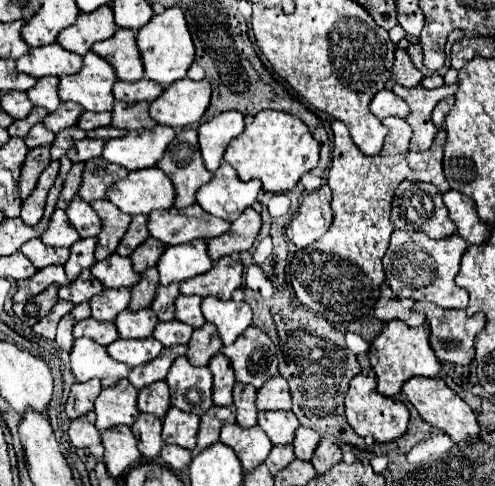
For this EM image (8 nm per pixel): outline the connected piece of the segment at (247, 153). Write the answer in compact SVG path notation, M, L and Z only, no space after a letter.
M261 110L247 124L245 132L235 138L225 150L225 160L237 170L241 180L261 180L267 192L287 192L291 190L303 174L313 170L319 162L319 144L313 140L305 122L297 116L289 116L279 110Z

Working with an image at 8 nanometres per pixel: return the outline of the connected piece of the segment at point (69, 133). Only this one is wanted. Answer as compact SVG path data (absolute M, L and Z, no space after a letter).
M67 128L67 130L59 132L53 146L51 146L51 158L59 160L77 140L81 140L85 136L87 136L87 132L83 128Z

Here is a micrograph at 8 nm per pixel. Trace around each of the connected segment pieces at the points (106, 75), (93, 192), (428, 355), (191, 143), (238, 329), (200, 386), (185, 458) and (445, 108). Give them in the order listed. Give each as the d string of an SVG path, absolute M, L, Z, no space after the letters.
M87 52L83 56L83 70L71 76L59 76L59 98L63 102L71 100L81 104L85 110L111 110L113 108L113 84L117 82L117 74L113 66L97 56L95 52Z
M93 158L85 162L85 172L83 172L83 186L79 188L79 196L85 202L101 200L105 198L107 190L121 178L129 174L127 168L121 168L117 164L111 164L103 158Z
M393 320L385 324L383 332L371 342L369 350L369 362L377 376L377 390L383 396L397 396L403 388L403 384L415 376L425 378L437 378L441 372L441 362L437 360L431 344L429 344L429 328L409 328L401 320Z
M183 128L175 136L157 166L173 182L177 192L175 208L179 210L195 204L197 188L201 188L201 184L207 184L213 178L213 174L203 164L197 132L193 128Z
M205 298L201 302L201 310L207 322L215 324L219 336L225 346L233 344L247 326L251 326L253 312L245 302L221 300L221 298Z
M185 356L169 370L171 404L183 412L203 416L213 406L213 376L209 368L195 368Z
M165 444L161 454L163 454L163 462L173 470L185 470L189 466L189 460L193 460L193 452L185 450L181 446Z
M451 96L451 98L447 98L445 102L437 104L437 108L433 110L433 122L437 122L439 126L443 126L445 116L447 116L447 112L449 112L449 108L451 108L451 106L453 106L453 96Z

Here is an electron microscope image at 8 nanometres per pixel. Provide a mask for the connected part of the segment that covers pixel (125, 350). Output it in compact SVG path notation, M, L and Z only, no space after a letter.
M119 338L117 342L107 346L107 352L113 360L123 362L131 368L149 364L149 360L155 360L163 350L163 344L157 342L155 338L145 338L145 340L123 340Z

